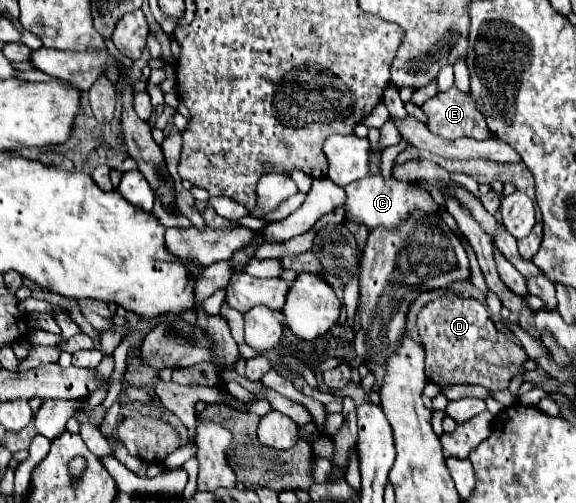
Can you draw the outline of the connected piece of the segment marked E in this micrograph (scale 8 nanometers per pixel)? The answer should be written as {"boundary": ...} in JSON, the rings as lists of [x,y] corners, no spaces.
{"boundary":[[[450,87],[444,93],[428,99],[422,105],[422,111],[428,119],[426,127],[442,139],[490,139],[494,137],[488,131],[484,115],[476,107],[476,99],[470,93],[462,93],[458,87]]]}

